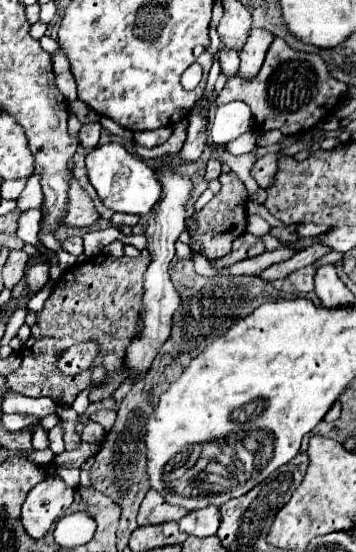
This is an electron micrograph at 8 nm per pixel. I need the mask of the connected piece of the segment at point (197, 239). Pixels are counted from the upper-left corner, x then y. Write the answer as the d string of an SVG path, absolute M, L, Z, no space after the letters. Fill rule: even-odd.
M230 171L222 173L219 177L221 190L218 195L214 195L206 206L198 213L193 214L187 220L187 230L192 235L190 247L208 259L220 259L226 253L230 253L232 241L244 233L246 229L246 195L244 195L244 185L240 183L238 176ZM231 179L234 180L234 191L231 189Z

